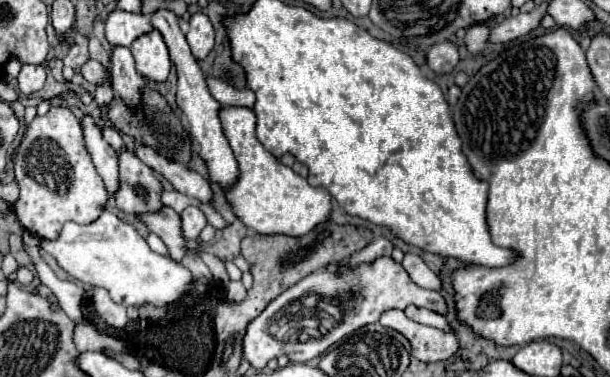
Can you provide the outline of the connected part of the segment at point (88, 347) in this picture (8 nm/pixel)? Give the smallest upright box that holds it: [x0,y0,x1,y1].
[74,325,124,353]

